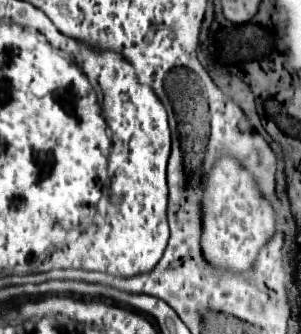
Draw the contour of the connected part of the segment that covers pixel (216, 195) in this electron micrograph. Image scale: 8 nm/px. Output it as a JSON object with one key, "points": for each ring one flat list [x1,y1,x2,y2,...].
{"points":[[226,156,216,162,204,192,204,232,202,248,210,264,228,270,248,270,258,250,274,234,274,210,264,200,252,180,252,174,240,168,236,160]]}

